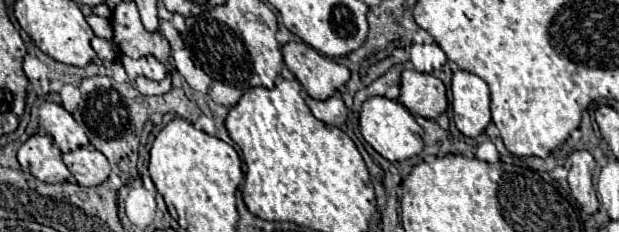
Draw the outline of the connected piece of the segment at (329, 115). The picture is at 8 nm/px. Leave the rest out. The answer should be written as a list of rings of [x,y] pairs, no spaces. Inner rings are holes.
[[[306,97],[306,105],[310,107],[316,119],[334,127],[340,127],[348,117],[348,109],[340,97],[330,97],[326,101],[316,101],[312,97]]]

